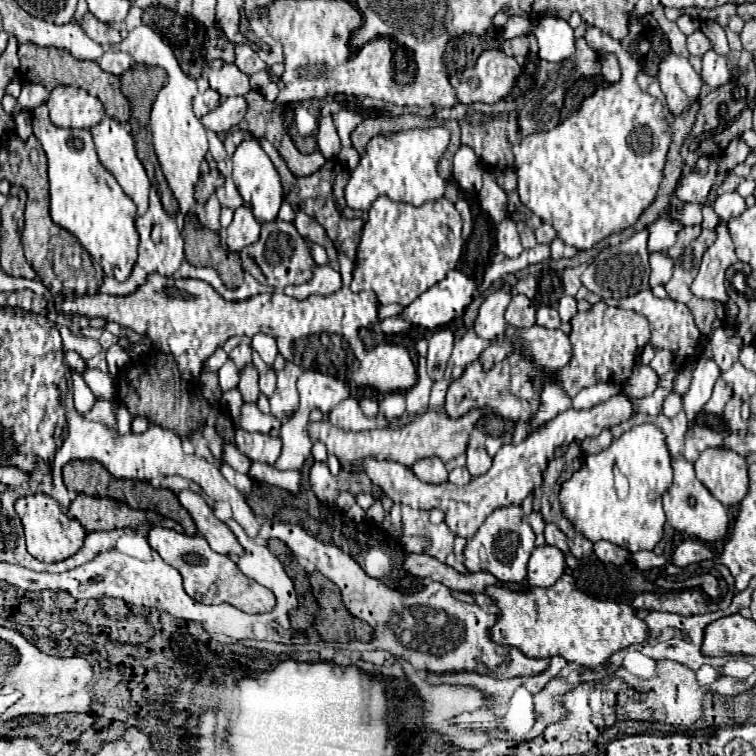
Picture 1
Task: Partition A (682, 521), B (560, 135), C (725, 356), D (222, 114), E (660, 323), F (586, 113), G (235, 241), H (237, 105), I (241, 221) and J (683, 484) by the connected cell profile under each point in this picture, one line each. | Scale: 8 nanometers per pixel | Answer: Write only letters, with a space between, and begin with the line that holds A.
A J
B F
C
D H
E
G I

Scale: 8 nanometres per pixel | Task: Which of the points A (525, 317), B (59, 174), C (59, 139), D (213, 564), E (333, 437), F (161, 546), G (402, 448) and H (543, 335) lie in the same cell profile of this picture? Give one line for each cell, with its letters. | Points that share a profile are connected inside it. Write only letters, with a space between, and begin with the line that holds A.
A
B C
D F
E G
H

